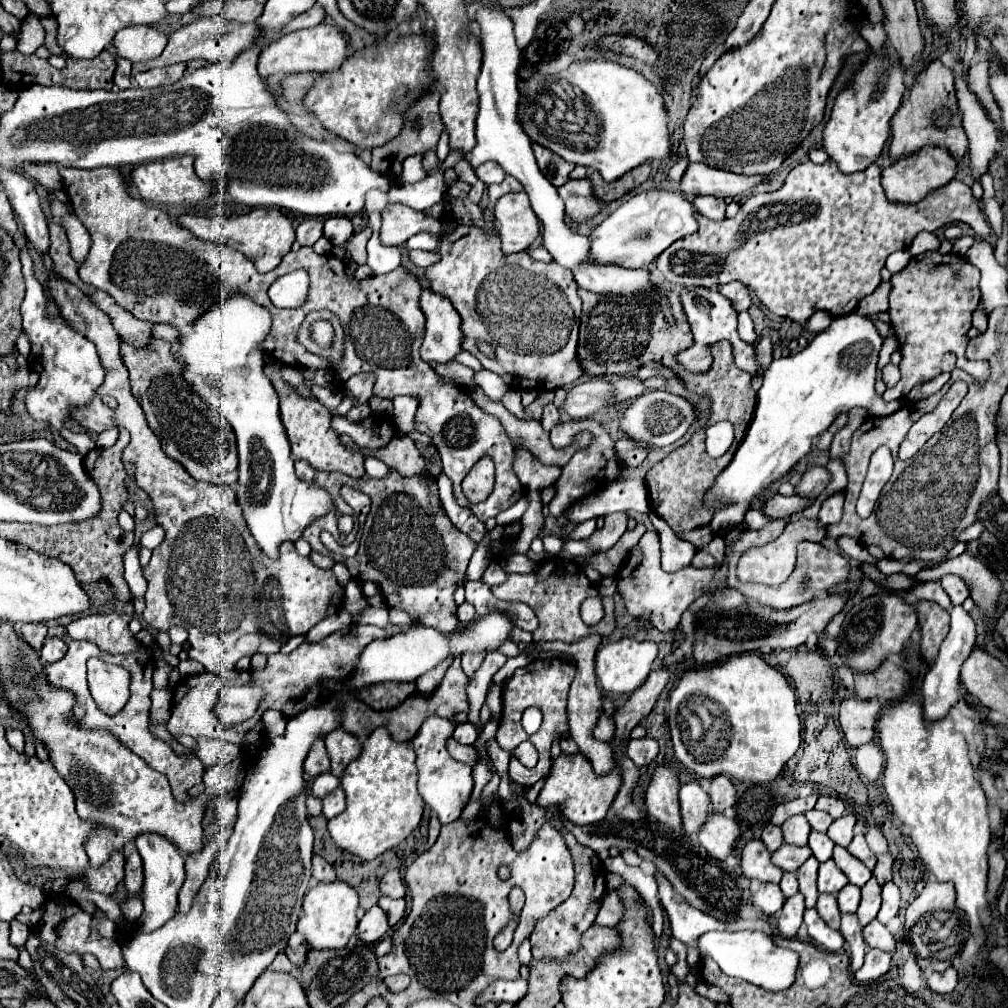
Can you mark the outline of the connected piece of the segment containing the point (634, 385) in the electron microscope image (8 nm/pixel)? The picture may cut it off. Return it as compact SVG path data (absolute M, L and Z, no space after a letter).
M631 376L616 378L613 381L613 385L617 400L623 403L630 401L630 399L635 399L648 390L643 380L638 380Z

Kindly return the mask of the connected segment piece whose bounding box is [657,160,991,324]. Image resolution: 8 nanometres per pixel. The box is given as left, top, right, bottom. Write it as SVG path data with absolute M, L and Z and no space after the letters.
M833 160L823 164L803 162L795 166L785 184L775 192L757 192L743 202L743 208L735 218L713 222L695 210L699 230L673 242L657 258L657 270L675 284L685 288L695 286L721 286L731 280L741 280L753 288L759 300L775 314L805 324L815 310L827 310L833 316L851 314L861 298L871 294L881 282L881 268L885 258L895 252L909 248L911 240L927 230L935 232L943 224L965 222L979 238L989 238L991 226L985 222L981 210L981 198L977 200L965 182L951 180L947 186L931 192L921 204L895 204L885 198L879 182L879 166L871 164L863 172L843 174Z

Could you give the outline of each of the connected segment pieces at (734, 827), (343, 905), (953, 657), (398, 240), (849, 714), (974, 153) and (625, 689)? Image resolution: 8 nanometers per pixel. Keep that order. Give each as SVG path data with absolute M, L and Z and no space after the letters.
M711 814L711 818L699 830L699 842L707 850L709 856L717 860L725 860L733 854L733 848L741 836L741 828L735 820L725 814Z
M335 880L335 882L317 882L313 884L303 900L303 914L297 922L297 930L305 934L307 942L317 948L345 948L347 940L351 934L357 930L357 908L359 908L359 898L353 886L347 882Z
M953 606L951 610L951 630L949 636L945 638L945 642L941 644L937 662L933 664L933 668L927 672L923 686L921 686L921 706L923 706L923 716L927 718L927 722L937 722L943 720L951 706L955 706L961 698L961 680L959 680L959 666L963 664L963 660L967 658L967 654L973 650L975 646L975 622L969 616L969 612L963 610L963 606Z
M389 204L381 212L381 244L383 246L401 246L411 236L419 232L429 232L437 236L441 232L441 222L417 212L405 204Z
M849 698L843 700L841 712L839 712L839 724L843 730L843 736L849 746L857 748L861 744L869 744L875 738L875 726L881 716L881 702L871 700L859 700Z
M955 74L957 78L957 98L959 98L959 110L963 114L963 128L969 138L969 158L971 158L971 174L975 180L981 178L981 174L987 172L987 166L991 158L997 156L999 150L999 136L995 124L989 120L985 110L981 108L975 94L969 92L965 76Z
M623 638L603 646L595 658L595 674L605 694L633 694L641 688L653 668L657 658L657 644L655 642L639 642L635 638Z

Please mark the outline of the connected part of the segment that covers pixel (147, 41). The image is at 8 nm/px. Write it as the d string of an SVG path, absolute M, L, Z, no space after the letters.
M127 26L119 30L113 38L119 58L131 62L147 62L157 58L167 44L167 36L153 26Z

